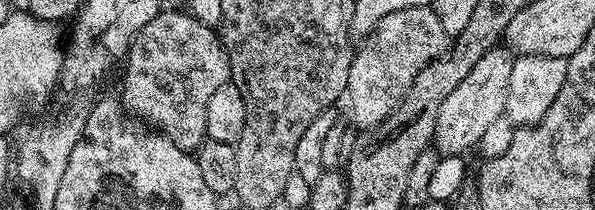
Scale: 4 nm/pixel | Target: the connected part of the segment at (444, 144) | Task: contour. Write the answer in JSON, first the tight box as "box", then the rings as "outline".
{"box":[432,45,513,155],"outline":[[[498,45],[488,51],[484,57],[447,93],[447,101],[439,105],[439,115],[435,117],[435,127],[432,146],[441,155],[465,155],[468,147],[474,146],[475,140],[483,137],[486,128],[494,123],[496,118],[504,116],[507,105],[507,84],[511,78],[513,59],[504,46]]]}

